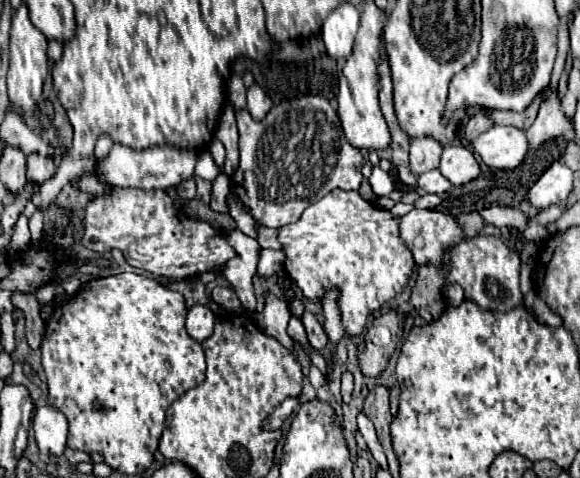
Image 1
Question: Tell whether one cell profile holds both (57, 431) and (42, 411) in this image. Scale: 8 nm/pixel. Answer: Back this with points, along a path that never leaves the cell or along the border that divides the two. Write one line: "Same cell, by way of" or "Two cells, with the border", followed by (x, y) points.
Same cell, by way of (49, 421)

